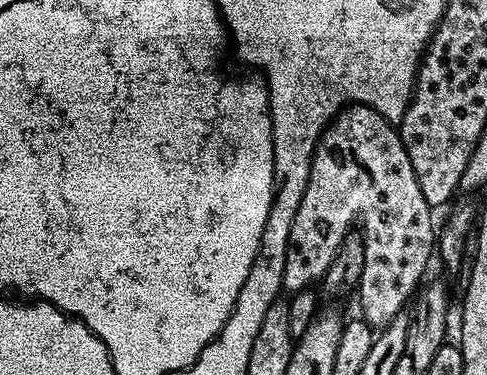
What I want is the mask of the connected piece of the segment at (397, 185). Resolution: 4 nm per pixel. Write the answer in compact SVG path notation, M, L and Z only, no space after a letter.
M364 103L344 107L323 129L323 135L313 153L309 181L305 185L301 205L297 205L297 217L293 217L293 225L289 229L283 291L294 293L314 288L329 269L343 239L353 231L356 226L354 223L359 222L363 226L359 227L365 247L364 273L357 287L357 294L363 298L361 315L372 328L386 327L398 315L404 314L408 303L424 282L427 262L433 259L437 247L437 227L431 224L431 215L433 208L425 201L421 185L417 185L413 161L409 161L409 153L405 153L403 138L398 130L384 115Z

